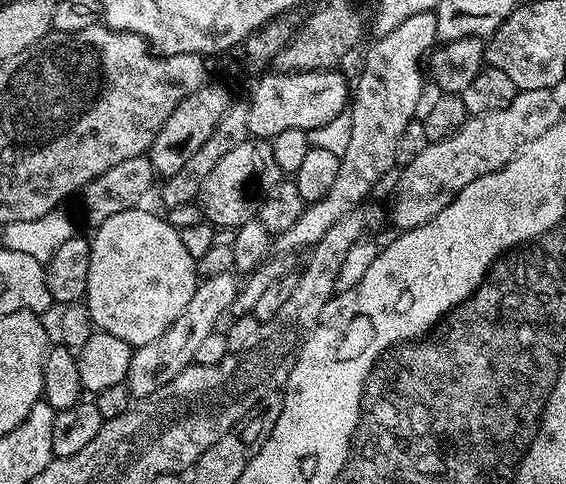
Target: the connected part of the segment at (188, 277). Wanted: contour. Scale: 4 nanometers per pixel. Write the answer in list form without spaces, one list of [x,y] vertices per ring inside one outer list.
[[[141,210],[115,213],[115,217],[107,217],[107,221],[92,232],[91,269],[87,269],[87,289],[83,300],[89,307],[96,330],[111,333],[111,337],[127,341],[134,349],[155,341],[155,337],[163,334],[163,329],[167,329],[167,325],[187,309],[199,282],[197,261],[183,246],[180,231],[172,227],[168,218],[161,216],[160,219]]]

